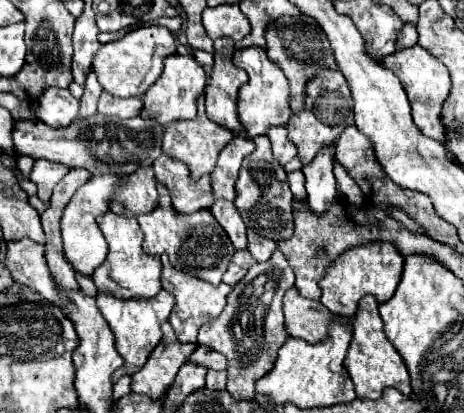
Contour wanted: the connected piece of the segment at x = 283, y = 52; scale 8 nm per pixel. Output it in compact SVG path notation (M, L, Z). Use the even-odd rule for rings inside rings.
M278 17L266 27L266 41L268 41L268 59L276 61L276 65L282 69L290 83L290 91L296 95L304 95L304 85L322 69L330 67L336 69L336 63L332 61L332 49L328 45L328 39L324 37L324 31L312 21L312 17Z

